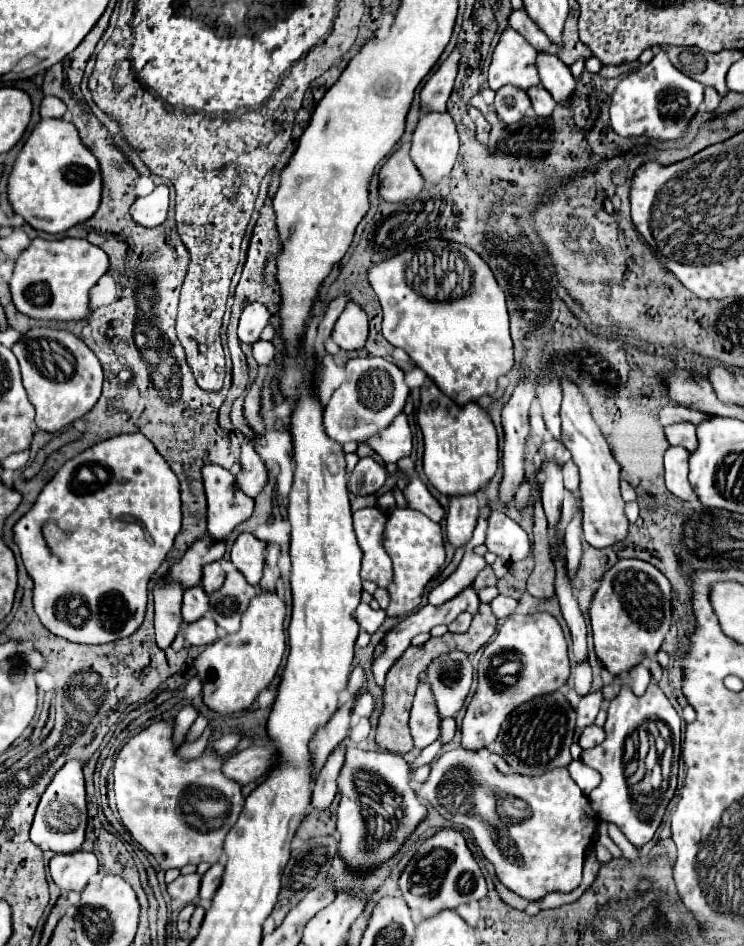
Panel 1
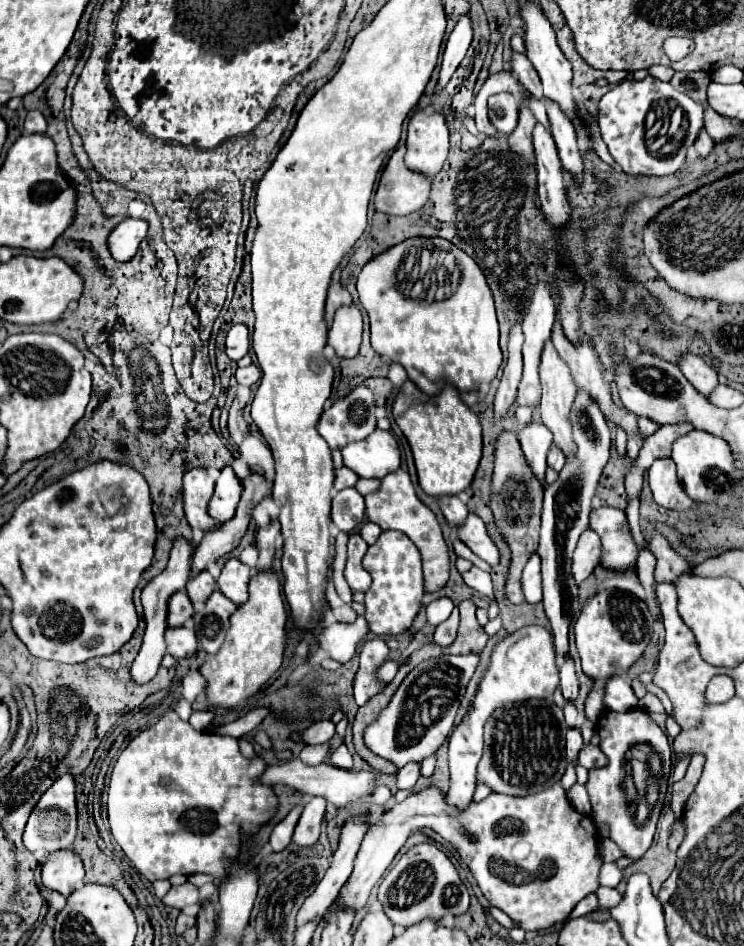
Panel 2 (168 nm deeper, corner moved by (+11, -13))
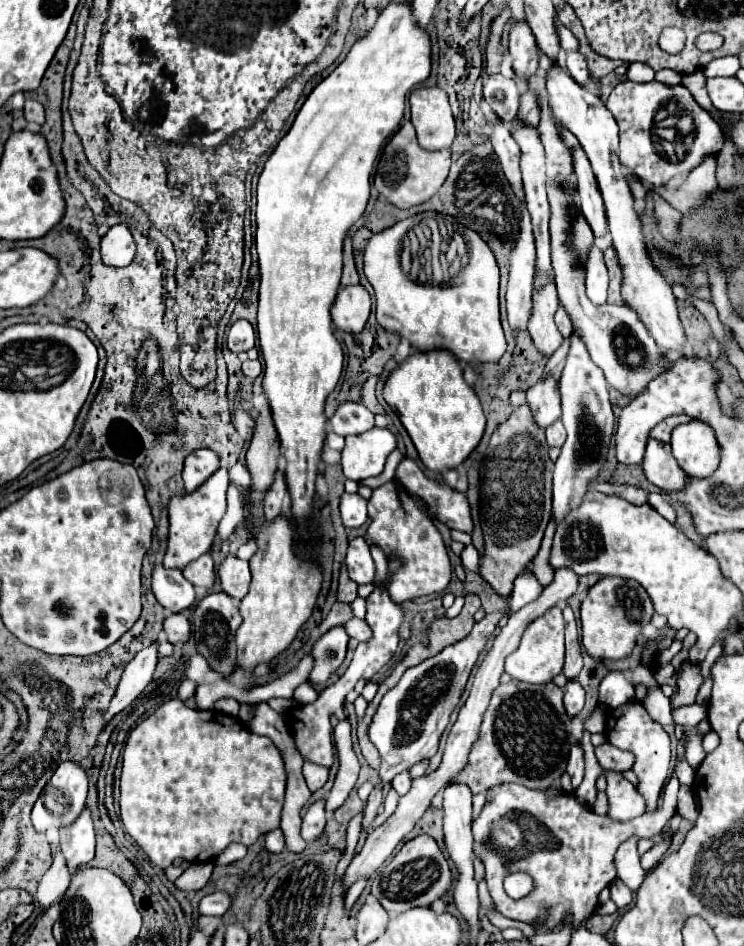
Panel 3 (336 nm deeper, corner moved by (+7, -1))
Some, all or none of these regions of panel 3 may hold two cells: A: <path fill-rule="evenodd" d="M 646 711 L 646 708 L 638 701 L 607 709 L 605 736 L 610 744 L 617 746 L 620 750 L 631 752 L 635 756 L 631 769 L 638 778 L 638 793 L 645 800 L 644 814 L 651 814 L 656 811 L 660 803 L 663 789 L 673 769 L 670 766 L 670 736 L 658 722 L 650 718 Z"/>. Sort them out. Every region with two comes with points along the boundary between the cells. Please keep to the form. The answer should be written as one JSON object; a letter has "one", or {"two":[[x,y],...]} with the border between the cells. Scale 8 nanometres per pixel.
{"A":"one"}

